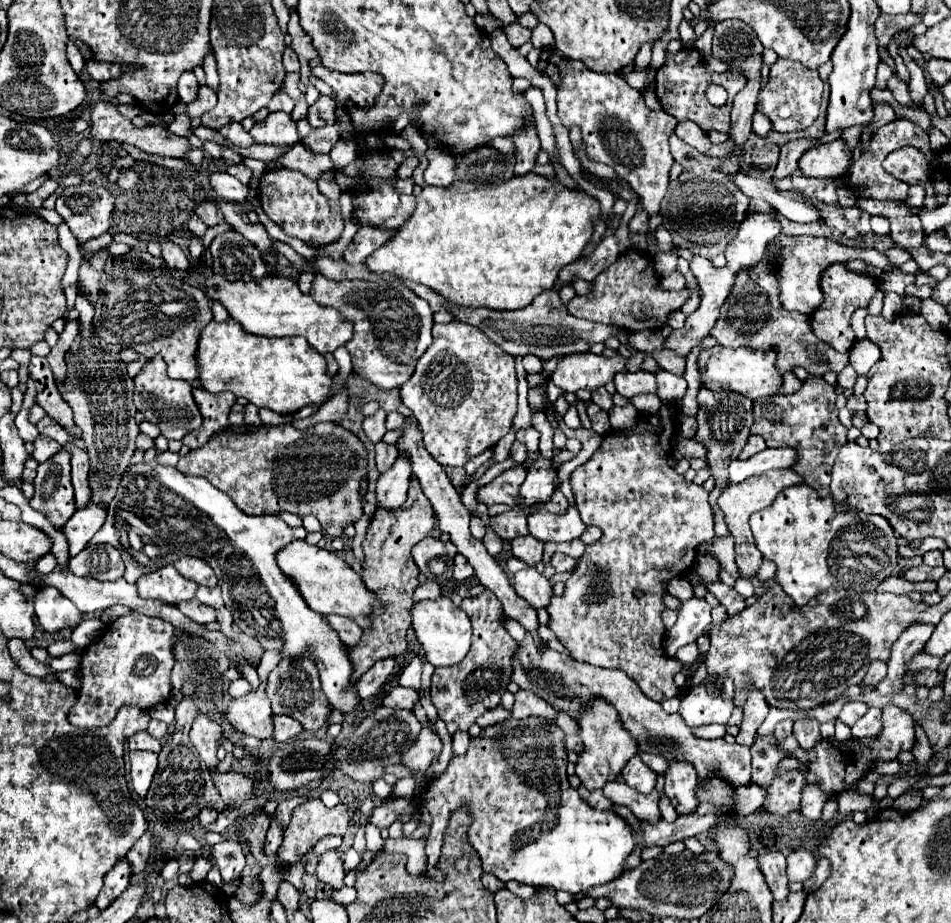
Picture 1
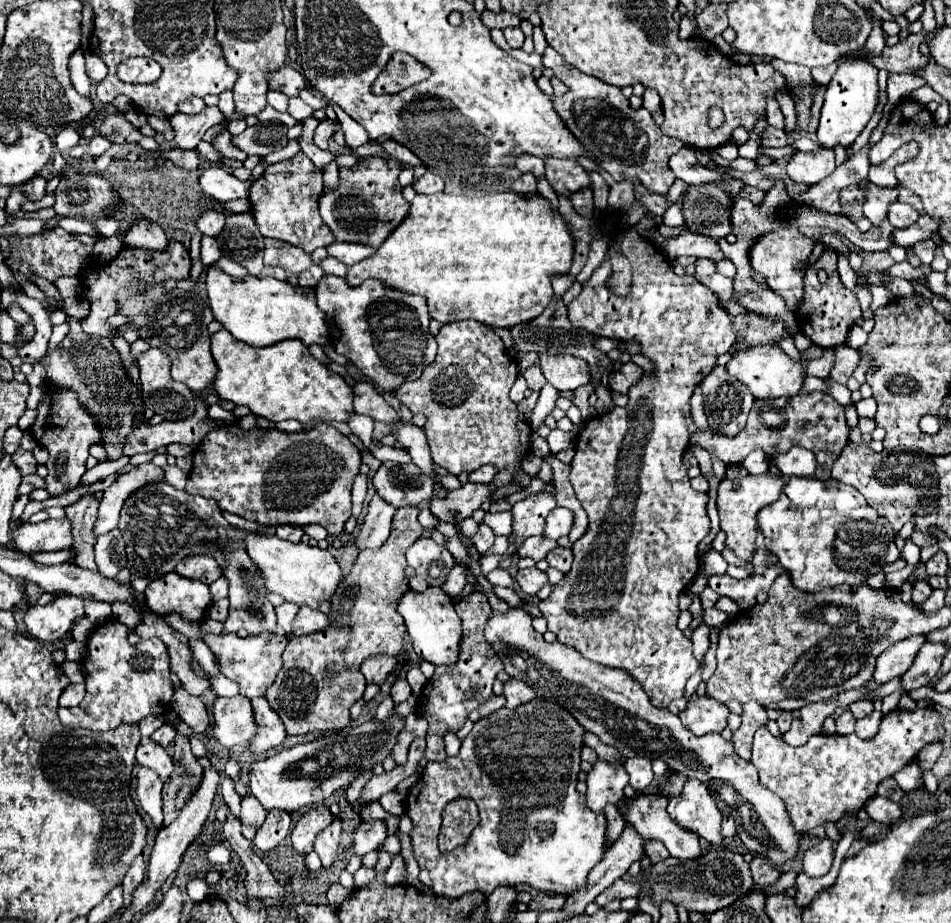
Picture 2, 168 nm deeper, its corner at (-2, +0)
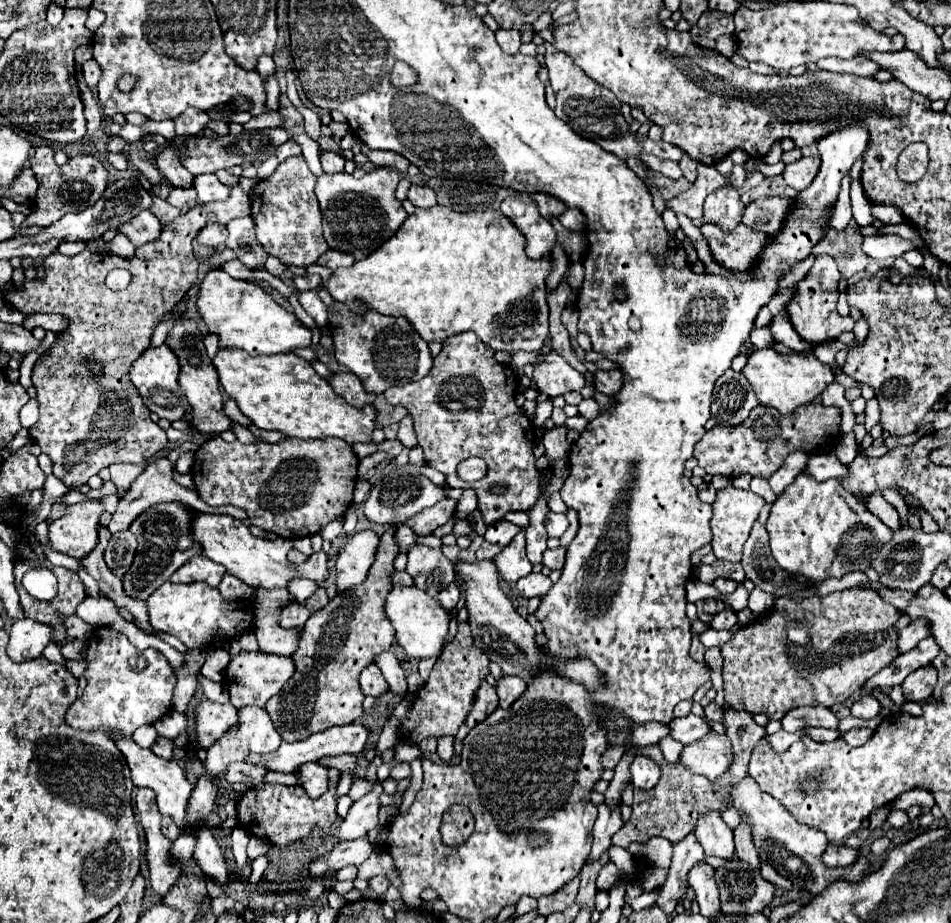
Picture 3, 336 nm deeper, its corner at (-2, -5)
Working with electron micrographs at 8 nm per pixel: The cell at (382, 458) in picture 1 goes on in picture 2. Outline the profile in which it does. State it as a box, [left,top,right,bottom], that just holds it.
[373,462,461,506]

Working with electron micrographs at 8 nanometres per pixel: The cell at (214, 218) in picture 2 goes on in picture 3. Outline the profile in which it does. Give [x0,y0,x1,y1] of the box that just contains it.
[197,223,227,247]

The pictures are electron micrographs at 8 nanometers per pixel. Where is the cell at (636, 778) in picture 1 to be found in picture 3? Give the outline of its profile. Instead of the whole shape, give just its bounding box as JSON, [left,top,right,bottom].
[631,755,659,789]

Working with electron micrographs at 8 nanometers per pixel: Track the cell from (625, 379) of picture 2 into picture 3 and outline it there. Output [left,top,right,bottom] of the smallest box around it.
[595,369,623,395]

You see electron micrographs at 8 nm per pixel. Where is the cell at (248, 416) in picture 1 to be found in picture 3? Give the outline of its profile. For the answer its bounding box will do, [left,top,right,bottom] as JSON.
[232,421,257,444]

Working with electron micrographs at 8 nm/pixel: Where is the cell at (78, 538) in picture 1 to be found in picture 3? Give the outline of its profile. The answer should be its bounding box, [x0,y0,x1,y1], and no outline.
[107,457,247,533]

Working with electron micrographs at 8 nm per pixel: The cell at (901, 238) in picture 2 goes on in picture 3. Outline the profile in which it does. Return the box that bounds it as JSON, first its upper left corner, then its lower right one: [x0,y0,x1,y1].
[861,235,913,259]

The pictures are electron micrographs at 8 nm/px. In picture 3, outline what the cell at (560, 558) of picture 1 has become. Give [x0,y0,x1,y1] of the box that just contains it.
[543,547,567,569]

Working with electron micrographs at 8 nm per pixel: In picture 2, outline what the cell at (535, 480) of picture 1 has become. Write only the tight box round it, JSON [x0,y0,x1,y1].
[509,492,555,548]

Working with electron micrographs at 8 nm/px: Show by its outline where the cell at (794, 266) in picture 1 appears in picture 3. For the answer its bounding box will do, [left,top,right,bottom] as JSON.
[699,223,771,271]

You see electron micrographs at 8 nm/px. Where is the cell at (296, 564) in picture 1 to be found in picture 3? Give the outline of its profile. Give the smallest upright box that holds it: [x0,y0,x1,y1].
[195,511,329,589]

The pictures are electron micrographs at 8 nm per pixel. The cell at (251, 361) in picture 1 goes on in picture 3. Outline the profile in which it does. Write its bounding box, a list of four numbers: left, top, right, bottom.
[213,347,375,443]

